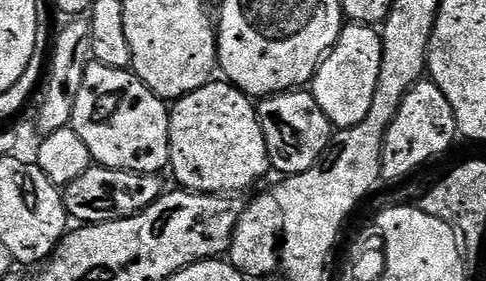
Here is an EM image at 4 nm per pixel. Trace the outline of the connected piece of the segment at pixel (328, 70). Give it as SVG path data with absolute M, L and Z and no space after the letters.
M349 22L342 27L339 38L329 55L321 61L311 81L311 91L319 110L327 114L334 129L353 128L371 110L371 98L375 98L375 82L379 82L379 66L383 58L381 34L368 24Z

